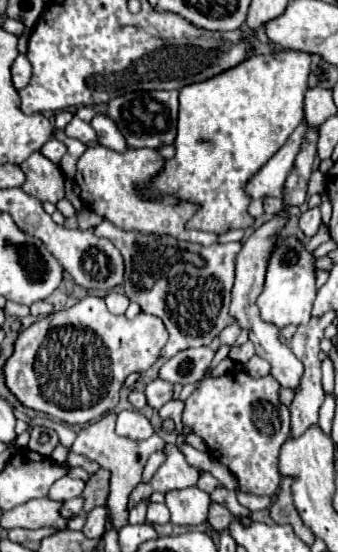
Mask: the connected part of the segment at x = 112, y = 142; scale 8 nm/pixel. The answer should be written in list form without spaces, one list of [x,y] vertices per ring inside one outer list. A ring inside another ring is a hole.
[[[96,115],[90,125],[94,127],[96,135],[98,135],[98,143],[108,147],[108,149],[114,149],[114,151],[126,151],[126,141],[122,139],[118,127],[114,127],[114,123],[110,123],[110,119],[106,119],[106,115]]]

